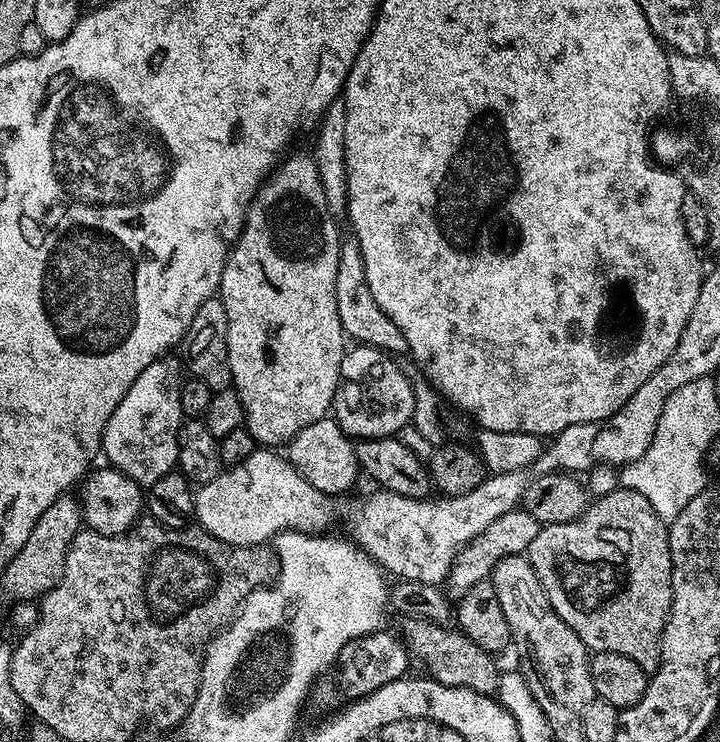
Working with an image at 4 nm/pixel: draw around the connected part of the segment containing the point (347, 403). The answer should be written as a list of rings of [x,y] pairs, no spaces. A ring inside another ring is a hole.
[[[371,346],[345,351],[340,385],[336,391],[334,419],[349,438],[373,440],[379,436],[396,436],[412,423],[415,398],[412,384],[402,374],[389,353]]]

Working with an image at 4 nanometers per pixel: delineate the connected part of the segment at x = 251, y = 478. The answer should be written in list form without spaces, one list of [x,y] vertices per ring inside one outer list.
[[[260,446],[244,457],[239,463],[225,467],[212,481],[199,485],[195,489],[196,520],[199,527],[214,538],[239,548],[255,548],[275,541],[282,532],[307,532],[309,534],[324,534],[332,528],[348,512],[347,535],[366,553],[371,560],[376,561],[385,573],[401,580],[426,582],[427,584],[443,585],[456,561],[456,556],[468,545],[486,526],[492,525],[502,514],[510,514],[510,510],[521,507],[524,491],[530,476],[527,471],[494,472],[485,475],[484,480],[476,489],[461,496],[447,496],[432,500],[425,498],[415,500],[402,494],[372,490],[365,500],[352,500],[327,496],[322,490],[314,490],[302,474],[293,466],[292,461],[280,456],[276,450]]]

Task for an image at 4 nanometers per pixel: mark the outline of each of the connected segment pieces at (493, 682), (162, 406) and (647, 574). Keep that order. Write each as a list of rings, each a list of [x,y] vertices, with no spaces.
[[[405,619],[402,639],[408,647],[409,657],[413,661],[421,660],[431,679],[446,686],[455,688],[469,688],[476,693],[493,695],[497,684],[502,679],[501,673],[494,662],[495,657],[484,650],[470,638],[466,638],[463,632],[452,626],[435,624],[429,620]]]
[[[168,354],[155,360],[134,378],[130,390],[106,422],[102,456],[108,459],[105,461],[111,467],[129,476],[138,486],[150,486],[177,467],[182,425],[181,383],[182,364],[175,355]]]
[[[620,486],[615,492],[593,499],[578,520],[565,524],[543,525],[538,538],[534,538],[534,542],[530,542],[526,553],[528,565],[534,570],[534,574],[538,574],[538,582],[542,582],[542,590],[546,594],[550,606],[554,606],[558,618],[562,618],[562,622],[566,622],[566,626],[570,626],[570,630],[574,630],[574,634],[578,634],[578,638],[582,638],[585,646],[593,653],[613,652],[622,654],[626,658],[634,658],[634,662],[638,662],[638,666],[642,666],[642,670],[649,674],[656,672],[660,665],[660,635],[664,633],[664,623],[668,620],[668,611],[672,609],[672,563],[670,562],[668,530],[669,525],[660,519],[654,506],[650,506],[650,502],[646,502],[646,498],[642,498],[642,494],[638,494],[638,490]]]

